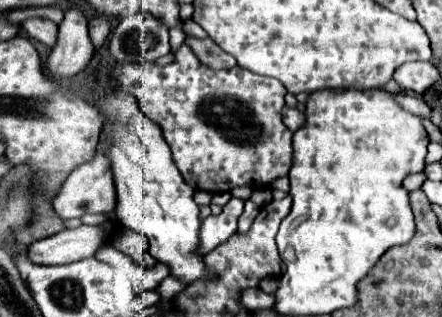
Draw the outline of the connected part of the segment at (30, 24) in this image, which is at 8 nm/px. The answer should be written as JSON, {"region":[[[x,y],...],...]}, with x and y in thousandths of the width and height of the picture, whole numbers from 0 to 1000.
{"region":[[[68,54],[59,66],[45,73],[50,91],[81,129],[118,148],[127,136],[127,104],[131,104],[131,85],[109,66],[109,60],[90,60],[90,54]]]}

